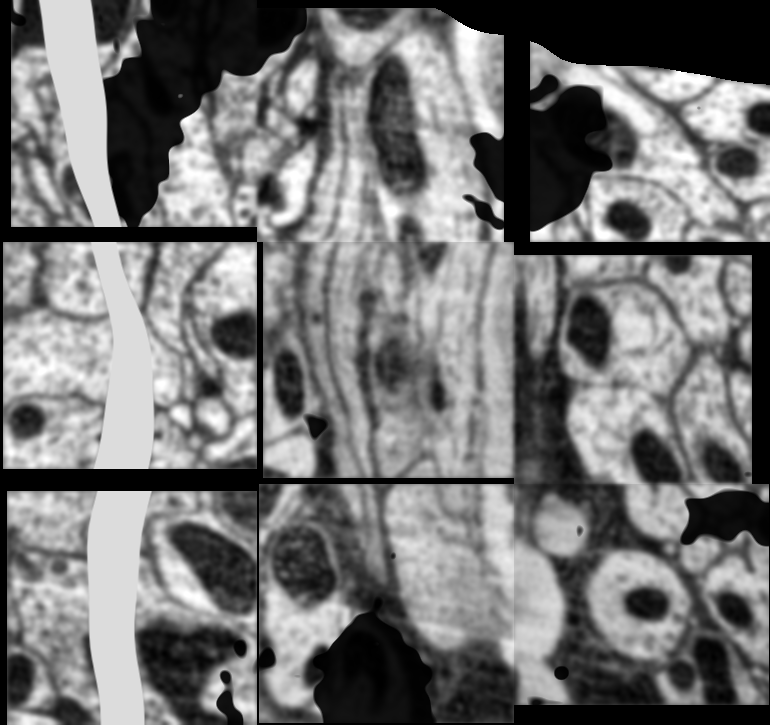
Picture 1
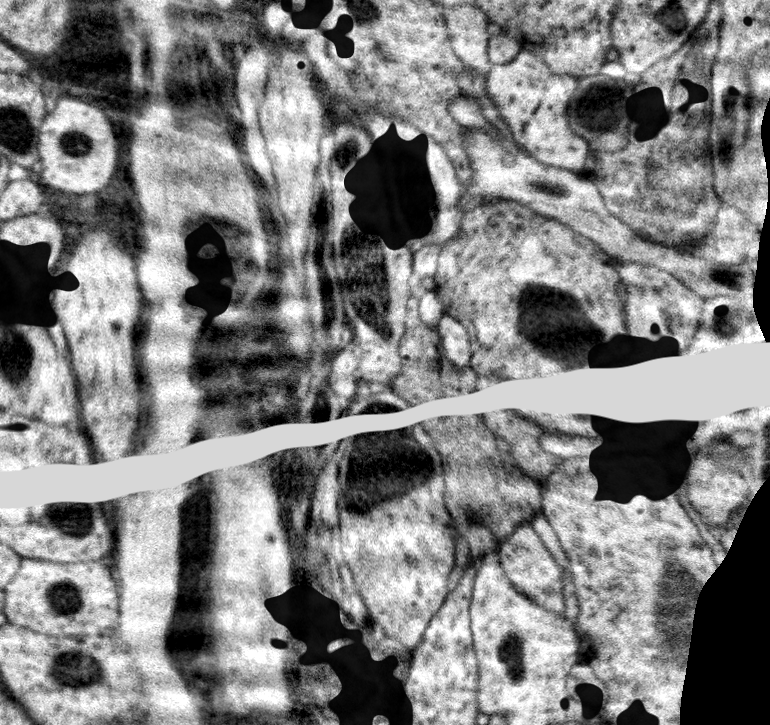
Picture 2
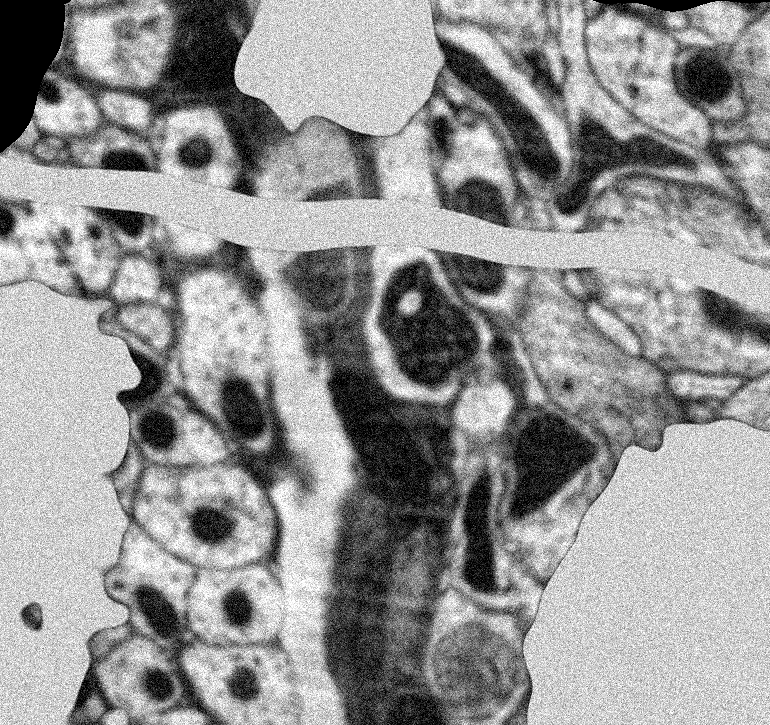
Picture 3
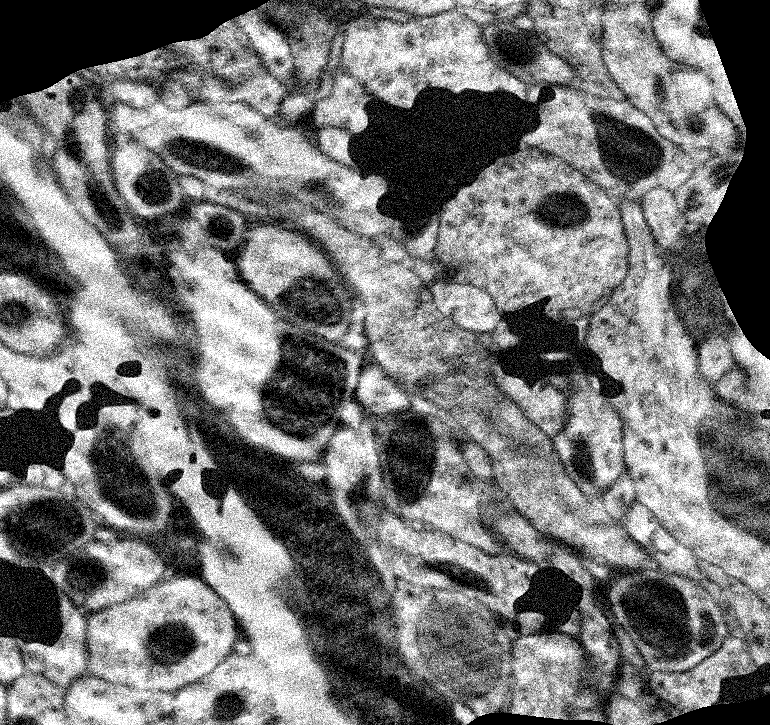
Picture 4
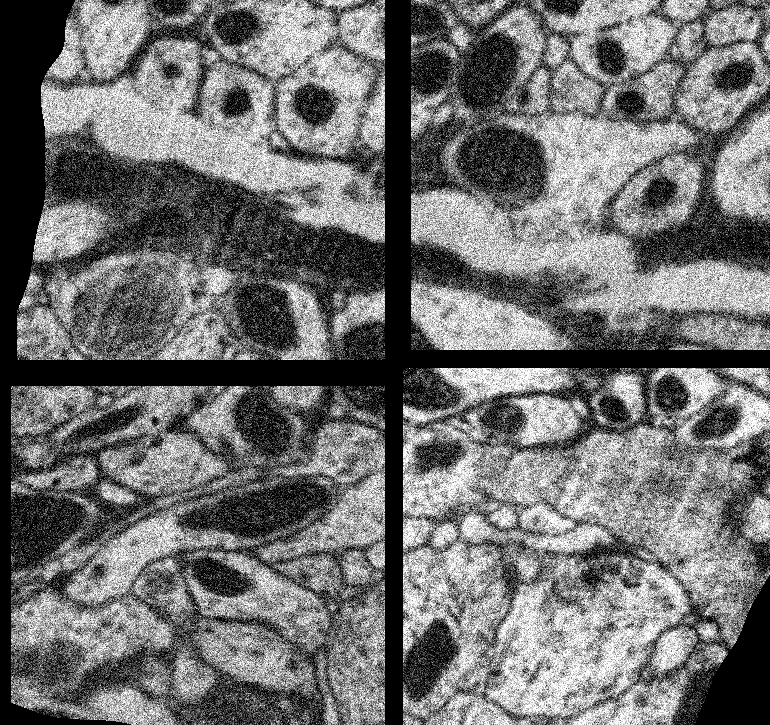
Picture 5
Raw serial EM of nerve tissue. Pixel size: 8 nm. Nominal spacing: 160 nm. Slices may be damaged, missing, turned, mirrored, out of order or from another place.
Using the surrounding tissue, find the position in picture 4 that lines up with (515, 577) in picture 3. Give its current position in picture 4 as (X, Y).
(441, 551)

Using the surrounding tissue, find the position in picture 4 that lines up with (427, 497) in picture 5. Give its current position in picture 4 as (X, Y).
(430, 309)

